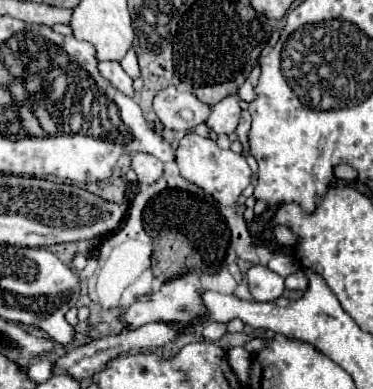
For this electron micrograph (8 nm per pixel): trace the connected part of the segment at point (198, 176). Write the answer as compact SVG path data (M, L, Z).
M193 131L187 133L179 141L179 147L175 149L175 163L177 163L183 179L187 179L187 181L195 183L197 187L201 187L207 195L211 195L221 205L235 205L241 191L251 181L251 169L249 169L243 155L237 155L231 149L223 151L223 149L217 147L215 141L199 137Z

